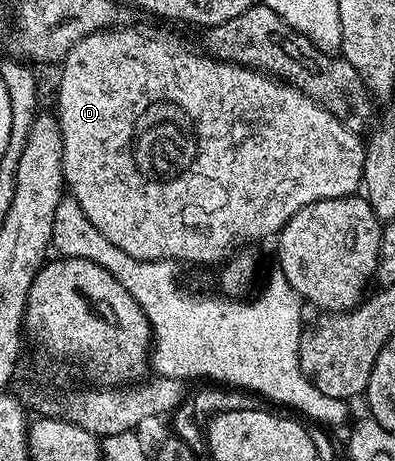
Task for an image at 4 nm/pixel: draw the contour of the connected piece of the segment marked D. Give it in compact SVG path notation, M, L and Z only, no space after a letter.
M126 25L101 29L81 39L63 58L63 70L59 73L57 116L63 144L63 183L66 192L75 197L81 211L85 211L89 223L93 223L93 227L97 227L109 243L117 243L121 251L142 261L222 262L232 256L234 245L259 241L262 237L274 238L285 223L301 211L301 207L314 201L349 197L360 192L365 167L364 138L349 131L333 114L325 111L325 107L292 85L276 81L258 69L247 69L243 65L234 65L232 61L220 61L217 57L204 55L198 48L187 49L186 43L175 33L166 33L163 29L134 29Z

